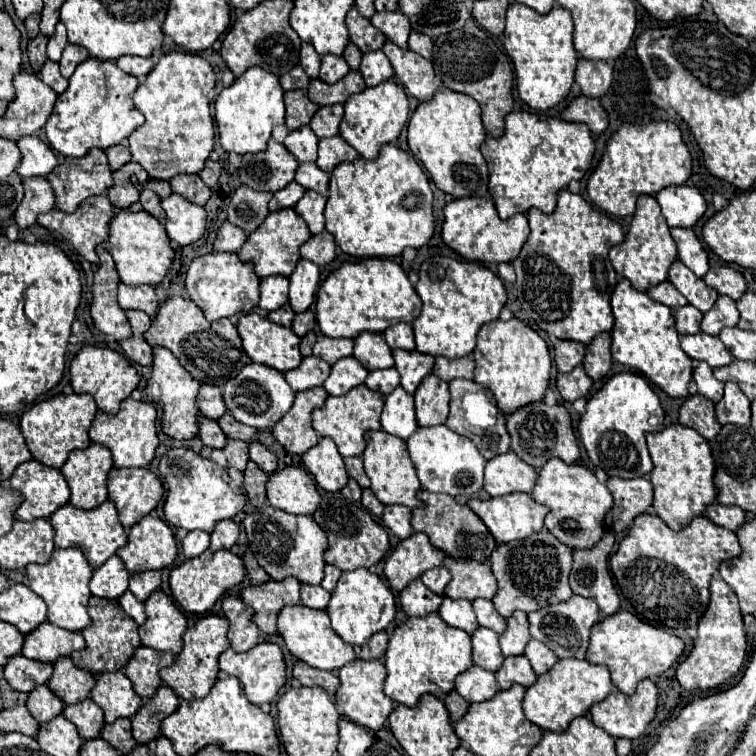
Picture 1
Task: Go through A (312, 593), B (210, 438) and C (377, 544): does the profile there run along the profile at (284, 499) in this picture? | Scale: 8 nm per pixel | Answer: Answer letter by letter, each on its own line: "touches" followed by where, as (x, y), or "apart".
A: apart
B: apart
C: touches (319, 505)

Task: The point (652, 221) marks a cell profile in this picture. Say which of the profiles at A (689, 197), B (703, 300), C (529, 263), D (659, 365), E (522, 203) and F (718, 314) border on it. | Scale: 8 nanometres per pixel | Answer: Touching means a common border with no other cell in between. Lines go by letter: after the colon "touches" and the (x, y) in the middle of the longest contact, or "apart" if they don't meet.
A: touches (661, 212)
B: touches (670, 268)
C: touches (610, 258)
D: touches (632, 285)
E: apart
F: apart

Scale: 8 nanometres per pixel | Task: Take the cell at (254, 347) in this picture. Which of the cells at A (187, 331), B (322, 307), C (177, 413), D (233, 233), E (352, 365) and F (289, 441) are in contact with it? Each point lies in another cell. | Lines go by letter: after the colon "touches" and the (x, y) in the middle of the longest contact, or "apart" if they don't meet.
A: touches (242, 344)
B: apart
C: apart
D: apart
E: apart
F: apart

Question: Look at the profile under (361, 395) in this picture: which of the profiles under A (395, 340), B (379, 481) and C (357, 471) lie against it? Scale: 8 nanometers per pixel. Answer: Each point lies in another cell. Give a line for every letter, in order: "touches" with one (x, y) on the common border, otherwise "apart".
A: apart
B: touches (365, 441)
C: touches (352, 456)

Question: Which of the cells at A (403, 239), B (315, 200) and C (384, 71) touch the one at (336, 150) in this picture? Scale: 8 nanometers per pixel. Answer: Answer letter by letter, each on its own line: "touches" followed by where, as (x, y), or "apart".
A: touches (344, 161)
B: apart
C: apart

